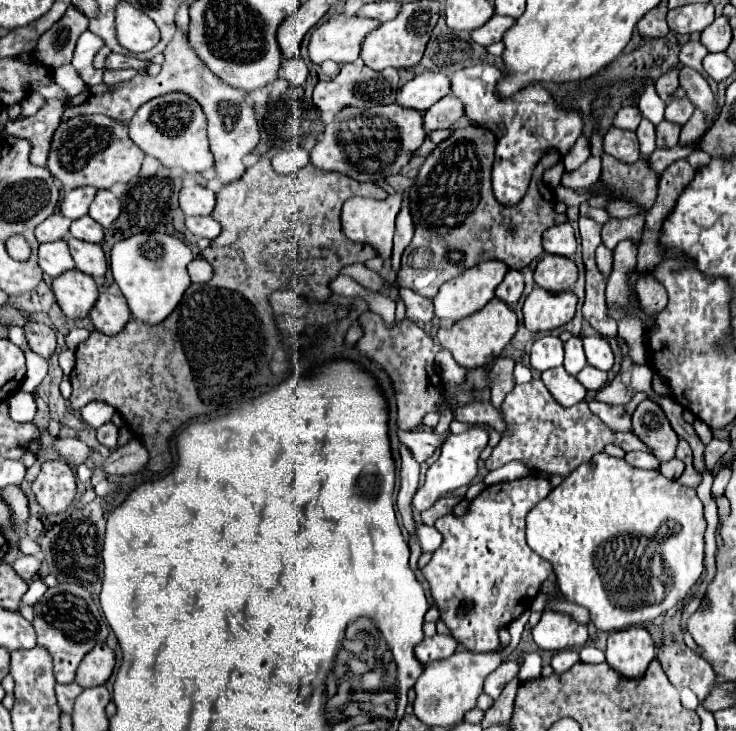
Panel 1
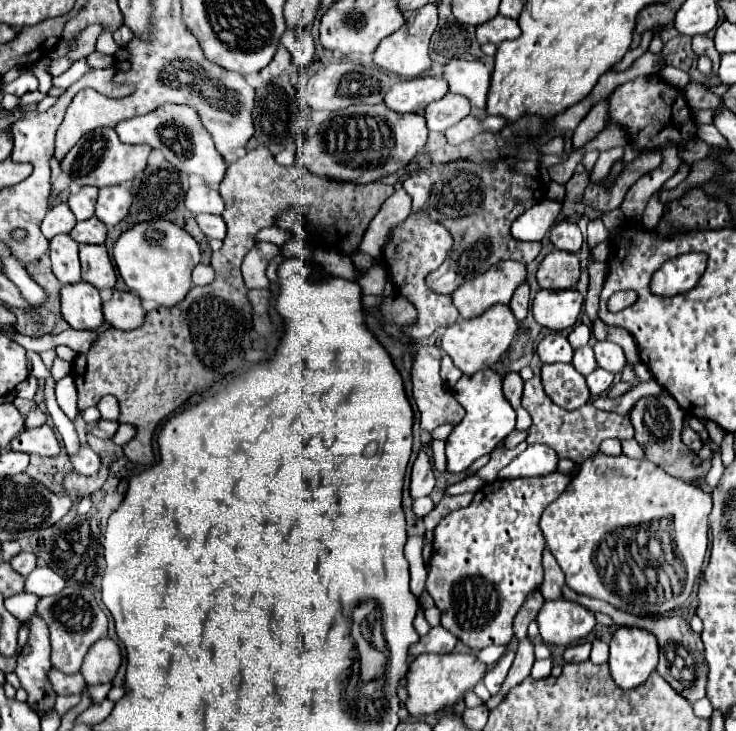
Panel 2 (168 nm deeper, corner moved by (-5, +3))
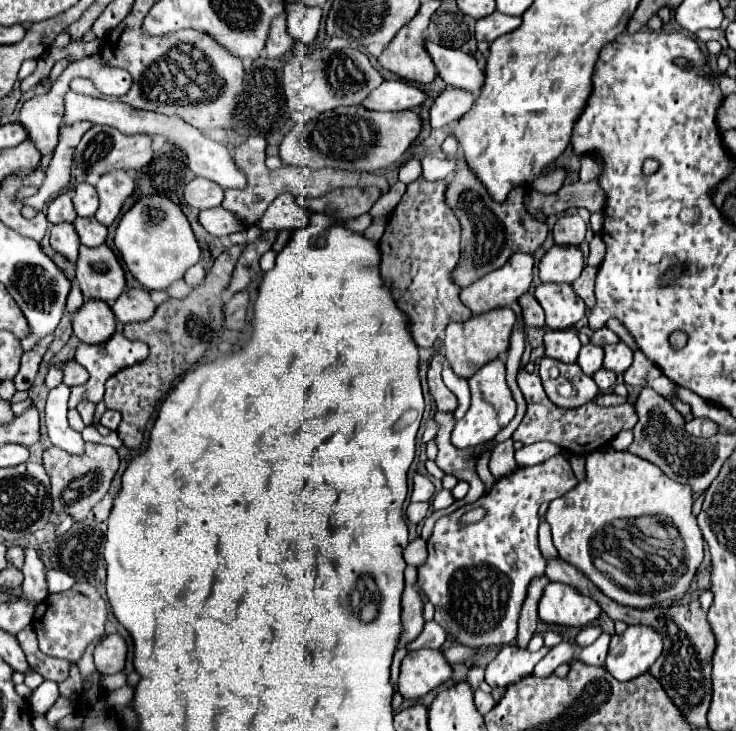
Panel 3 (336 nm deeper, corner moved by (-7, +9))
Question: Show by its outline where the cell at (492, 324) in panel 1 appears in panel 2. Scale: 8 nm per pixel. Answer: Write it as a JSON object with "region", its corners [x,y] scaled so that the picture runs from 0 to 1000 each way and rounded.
{"region":[[[670,417],[654,434],[610,445],[599,458],[599,477],[615,491],[618,502],[624,502],[632,513],[643,513],[659,502],[670,502],[681,491],[702,458],[702,450],[705,445],[694,423],[689,417]]]}

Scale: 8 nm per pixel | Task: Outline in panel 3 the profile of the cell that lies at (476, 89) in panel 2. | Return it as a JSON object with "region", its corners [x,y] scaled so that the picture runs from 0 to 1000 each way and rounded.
{"region":[[[577,53],[577,67],[594,92],[596,105],[607,116],[635,124],[640,122],[645,130],[654,124],[659,100],[656,94],[651,94],[648,83],[637,73],[594,62],[586,53]]]}

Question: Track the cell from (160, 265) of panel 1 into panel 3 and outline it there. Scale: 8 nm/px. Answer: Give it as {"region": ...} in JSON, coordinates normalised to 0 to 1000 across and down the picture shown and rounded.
{"region":[[[224,267],[192,269],[162,302],[156,316],[156,338],[162,341],[173,368],[197,395],[227,395],[243,384],[251,371],[270,357],[273,341],[260,308],[243,280]]]}

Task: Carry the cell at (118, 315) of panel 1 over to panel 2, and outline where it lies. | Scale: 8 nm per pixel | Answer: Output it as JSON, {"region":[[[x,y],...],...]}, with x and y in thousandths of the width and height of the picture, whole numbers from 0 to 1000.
{"region":[[[156,398],[148,412],[140,415],[140,431],[143,439],[164,453],[186,450],[192,445],[197,425],[192,420],[192,409],[186,409],[175,398]]]}

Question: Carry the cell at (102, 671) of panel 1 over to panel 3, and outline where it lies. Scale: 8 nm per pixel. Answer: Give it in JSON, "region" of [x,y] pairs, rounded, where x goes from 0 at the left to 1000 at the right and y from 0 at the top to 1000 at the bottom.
{"region":[[[162,866],[143,869],[129,885],[129,912],[140,923],[167,918],[173,902],[173,880]]]}

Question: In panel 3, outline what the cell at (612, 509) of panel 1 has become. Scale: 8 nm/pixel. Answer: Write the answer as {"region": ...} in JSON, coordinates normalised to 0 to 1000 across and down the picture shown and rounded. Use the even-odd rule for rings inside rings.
{"region":[[[808,617],[798,625],[798,653],[781,669],[754,683],[743,699],[743,715],[749,718],[751,746],[760,754],[762,765],[770,765],[787,781],[792,781],[827,819],[841,828],[882,833],[887,825],[898,825],[904,819],[928,817],[936,806],[939,792],[944,789],[947,776],[955,767],[955,735],[947,721],[947,710],[939,705],[942,674],[939,666],[909,655],[895,639],[887,633],[863,625],[852,617]],[[874,705],[893,705],[920,721],[931,748],[914,748],[914,754],[895,754],[893,748],[868,748],[868,740],[849,721],[838,724],[838,715],[857,713]]]}

